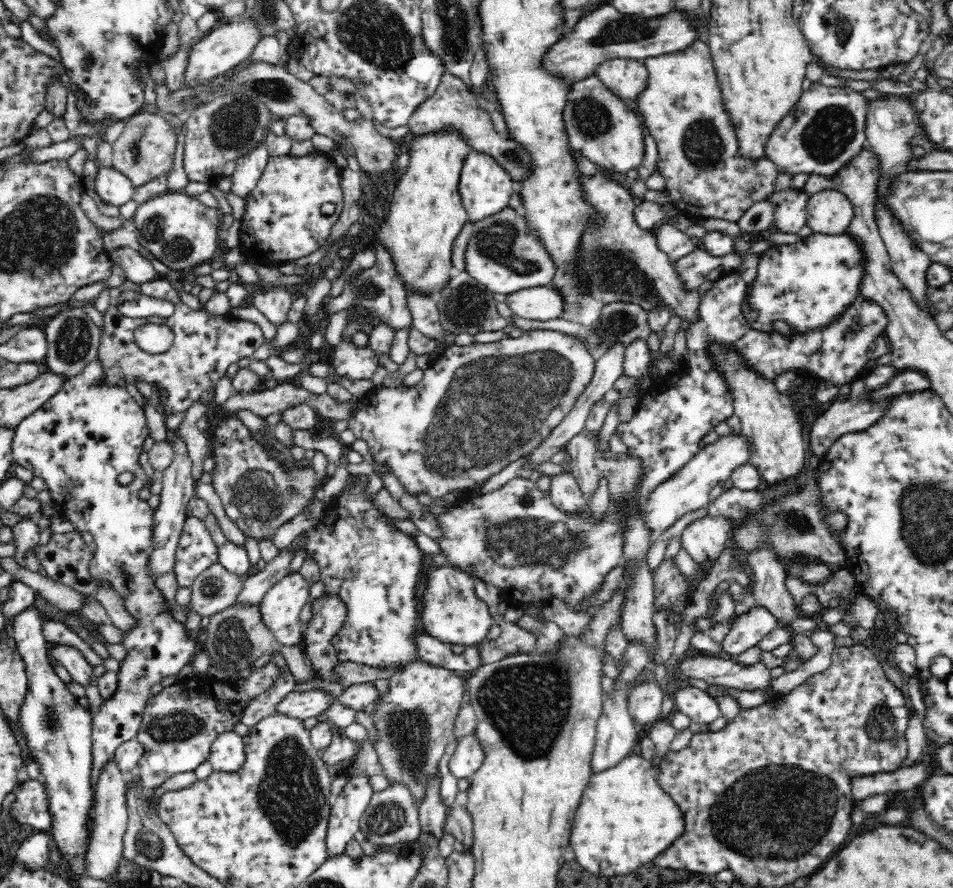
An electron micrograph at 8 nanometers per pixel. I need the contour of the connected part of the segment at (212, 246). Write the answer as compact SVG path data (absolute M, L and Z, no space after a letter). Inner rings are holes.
M184 192L162 193L139 204L134 217L136 238L170 269L183 271L208 261L218 248L220 211Z

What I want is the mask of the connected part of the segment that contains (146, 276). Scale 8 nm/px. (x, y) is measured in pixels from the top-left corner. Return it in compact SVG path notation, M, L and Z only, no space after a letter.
M120 246L114 252L127 280L131 280L136 284L147 284L159 278L150 259L140 255L134 248Z

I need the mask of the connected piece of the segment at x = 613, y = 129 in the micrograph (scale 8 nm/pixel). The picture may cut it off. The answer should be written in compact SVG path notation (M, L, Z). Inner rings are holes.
M596 74L580 79L572 85L564 117L572 147L599 168L607 172L626 173L643 160L643 141L646 136L642 129L643 123L638 119L639 116L633 113L629 102L612 93Z

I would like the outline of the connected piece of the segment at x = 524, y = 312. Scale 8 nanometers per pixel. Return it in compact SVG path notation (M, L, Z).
M550 286L532 287L507 294L505 298L512 314L532 320L562 317L562 297Z

